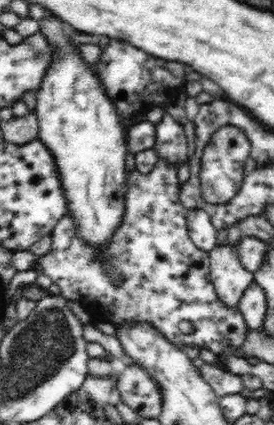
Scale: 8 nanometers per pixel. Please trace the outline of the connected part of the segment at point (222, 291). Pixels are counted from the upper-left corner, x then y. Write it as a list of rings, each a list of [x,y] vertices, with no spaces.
[[[216,245],[209,253],[211,282],[228,306],[238,306],[254,274],[245,270],[238,257],[238,245]]]

